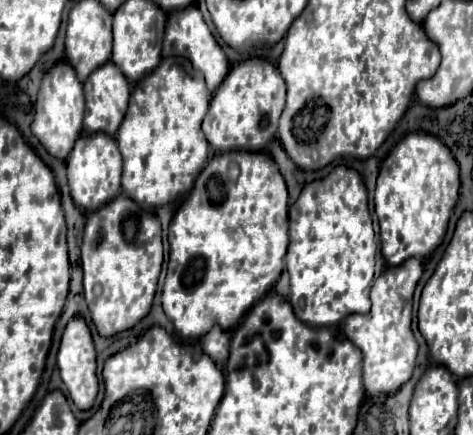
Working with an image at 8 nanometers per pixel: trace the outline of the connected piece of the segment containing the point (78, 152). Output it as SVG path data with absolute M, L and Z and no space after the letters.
M84 133L76 139L72 153L68 155L68 185L72 199L78 207L94 211L100 205L108 203L120 193L120 175L122 175L122 157L114 137L106 133Z

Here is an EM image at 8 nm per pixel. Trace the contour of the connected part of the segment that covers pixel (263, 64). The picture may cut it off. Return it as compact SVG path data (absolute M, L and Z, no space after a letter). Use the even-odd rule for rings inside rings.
M246 59L236 63L220 87L216 89L208 115L204 119L204 135L208 143L220 153L232 149L262 151L264 145L276 135L278 119L284 109L286 85L280 71L268 59Z

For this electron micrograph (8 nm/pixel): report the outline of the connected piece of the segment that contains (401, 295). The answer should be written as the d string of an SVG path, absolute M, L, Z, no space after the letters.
M418 257L406 259L402 265L386 267L374 281L370 291L372 309L366 315L352 313L344 319L346 337L364 355L364 387L370 395L394 393L406 383L414 371L418 343L412 333L412 295L422 277L422 263Z

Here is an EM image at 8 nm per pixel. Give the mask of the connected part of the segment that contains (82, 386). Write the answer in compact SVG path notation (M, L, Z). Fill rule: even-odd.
M74 317L72 321L68 321L68 325L62 333L62 341L60 341L60 349L58 349L58 369L60 369L60 377L66 385L72 401L76 403L76 407L78 409L90 409L96 395L98 395L96 349L94 349L92 333L90 333L90 329L82 317Z

